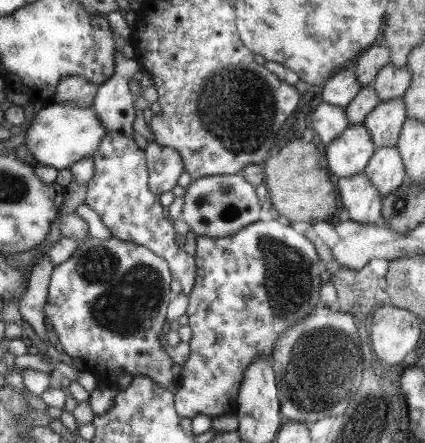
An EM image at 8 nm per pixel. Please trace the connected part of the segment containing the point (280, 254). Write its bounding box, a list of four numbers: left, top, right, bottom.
[175,221,320,419]

